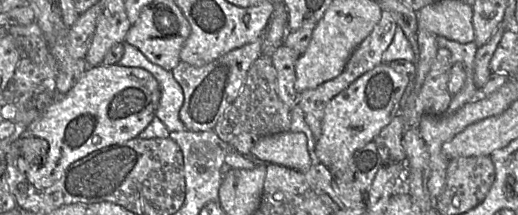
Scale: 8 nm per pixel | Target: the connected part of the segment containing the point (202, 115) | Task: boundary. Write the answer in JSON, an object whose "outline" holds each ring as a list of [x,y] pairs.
{"outline":[[[264,35],[255,42],[234,49],[202,67],[180,62],[172,70],[173,77],[181,86],[184,94],[179,116],[186,130],[202,132],[214,129],[240,94],[250,67],[262,55],[263,43]]]}

